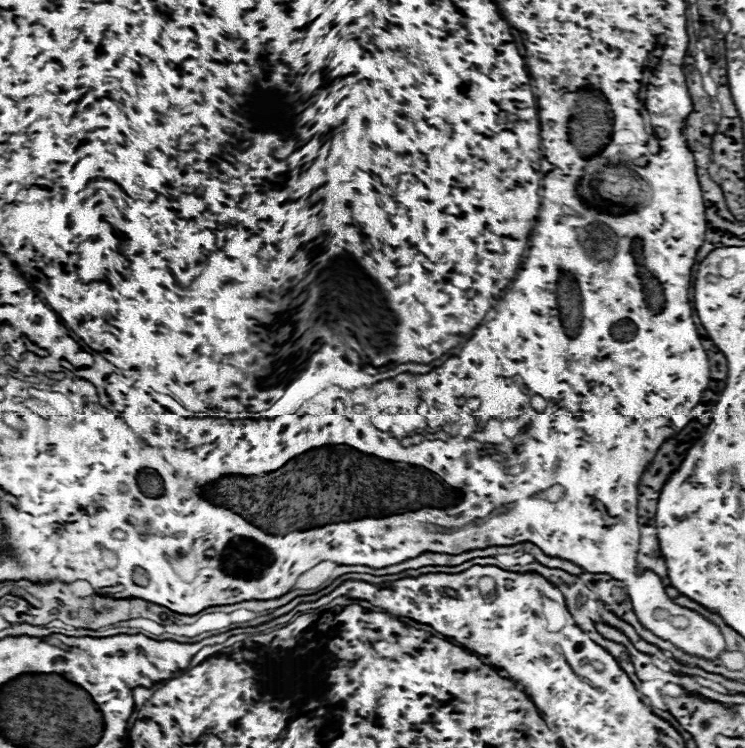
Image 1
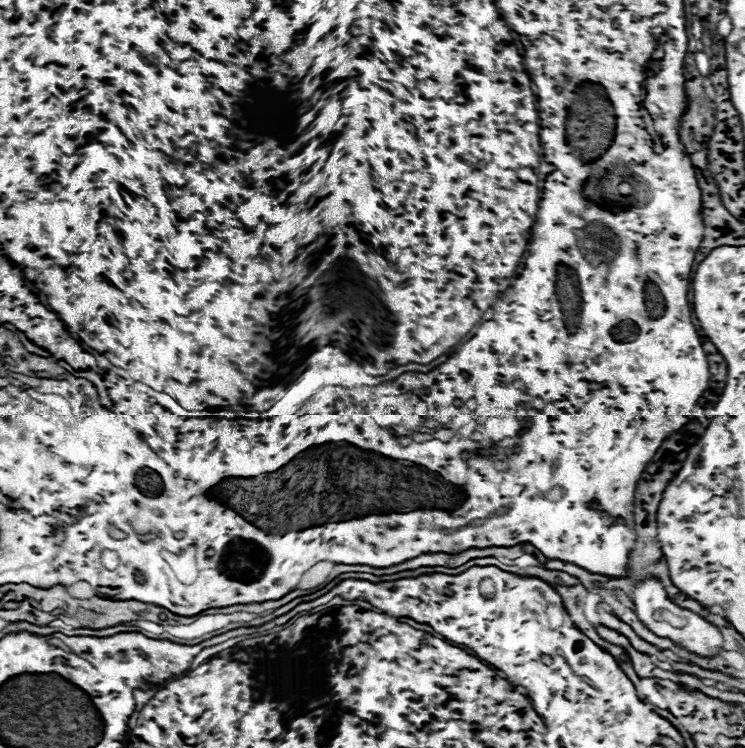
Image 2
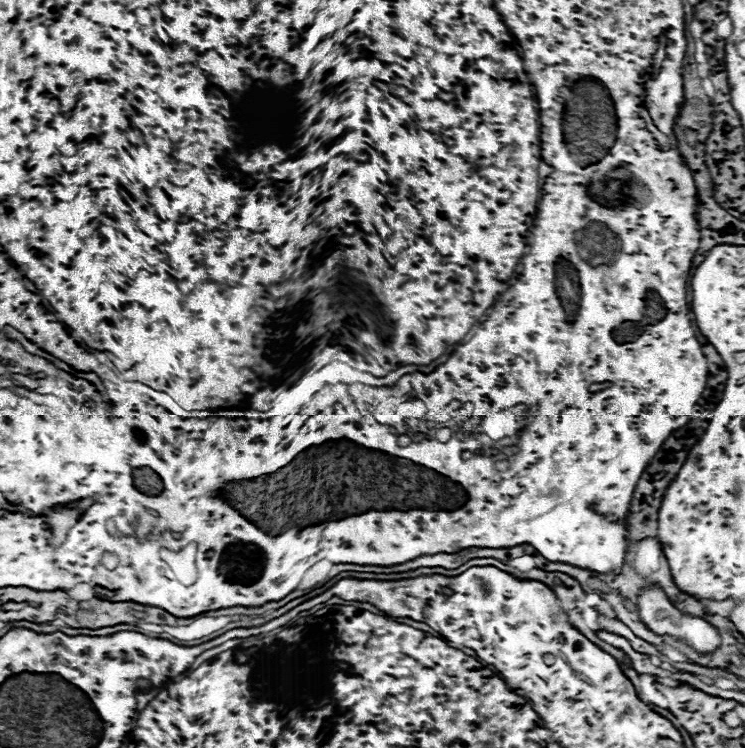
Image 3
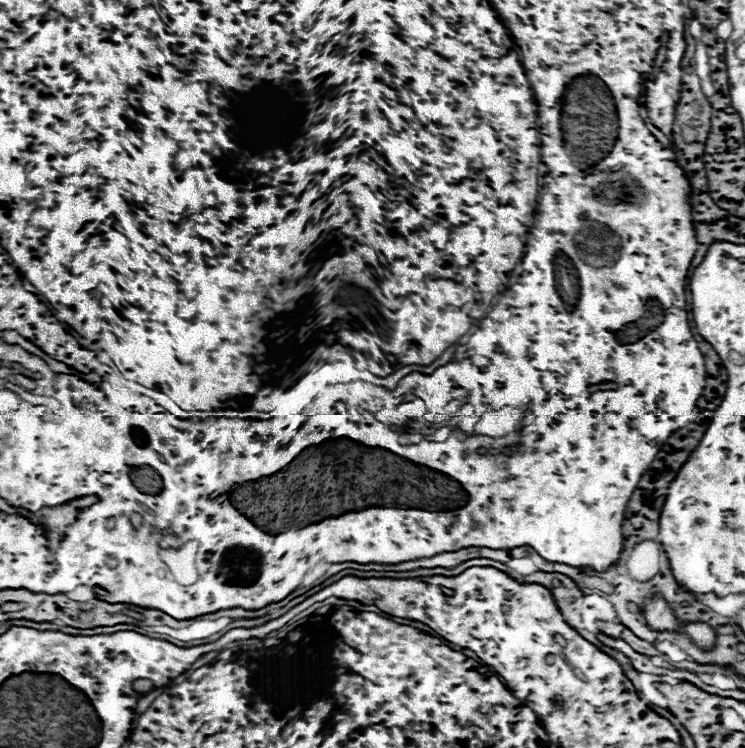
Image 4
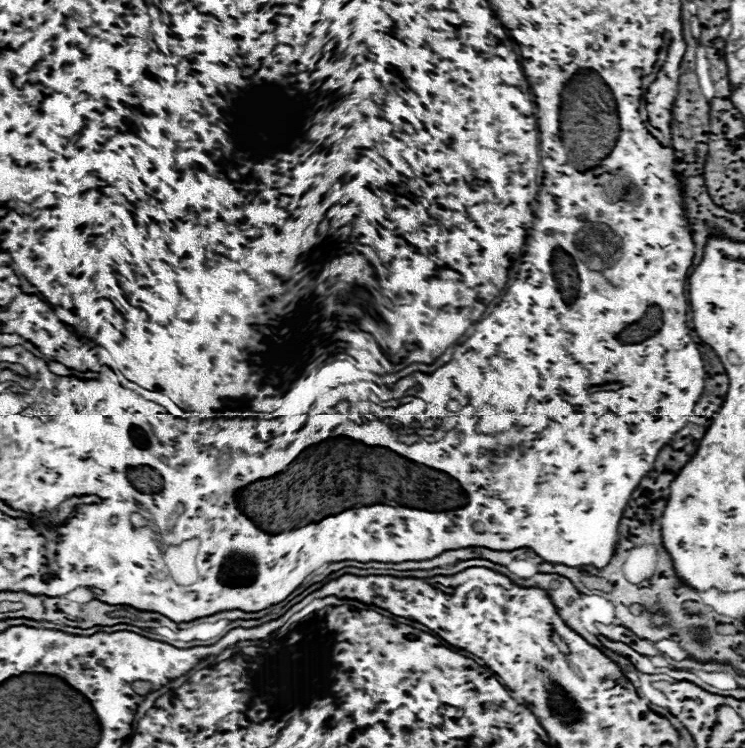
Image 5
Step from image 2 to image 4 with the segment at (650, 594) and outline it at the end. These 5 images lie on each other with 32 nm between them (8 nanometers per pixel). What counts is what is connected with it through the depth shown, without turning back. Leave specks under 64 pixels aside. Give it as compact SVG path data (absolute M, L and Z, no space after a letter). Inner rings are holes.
M662 598L642 606L642 612L646 612L646 620L654 630L676 630L676 618ZM688 624L684 630L700 648L710 648L714 644L714 632L706 624Z

